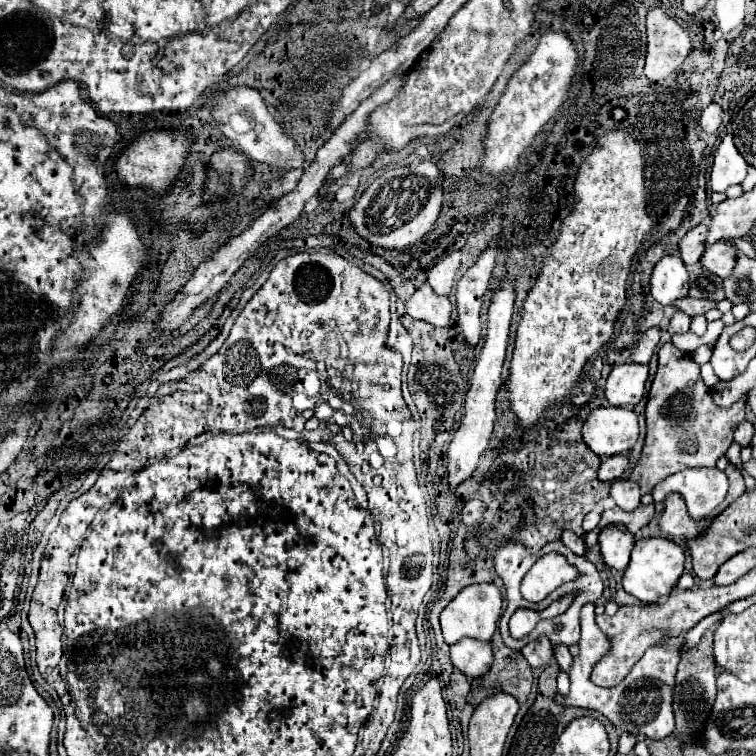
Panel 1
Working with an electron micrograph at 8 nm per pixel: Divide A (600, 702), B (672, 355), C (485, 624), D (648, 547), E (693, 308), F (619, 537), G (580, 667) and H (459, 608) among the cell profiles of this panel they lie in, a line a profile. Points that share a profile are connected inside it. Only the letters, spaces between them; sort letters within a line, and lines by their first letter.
A G
B
C H
D
E
F

